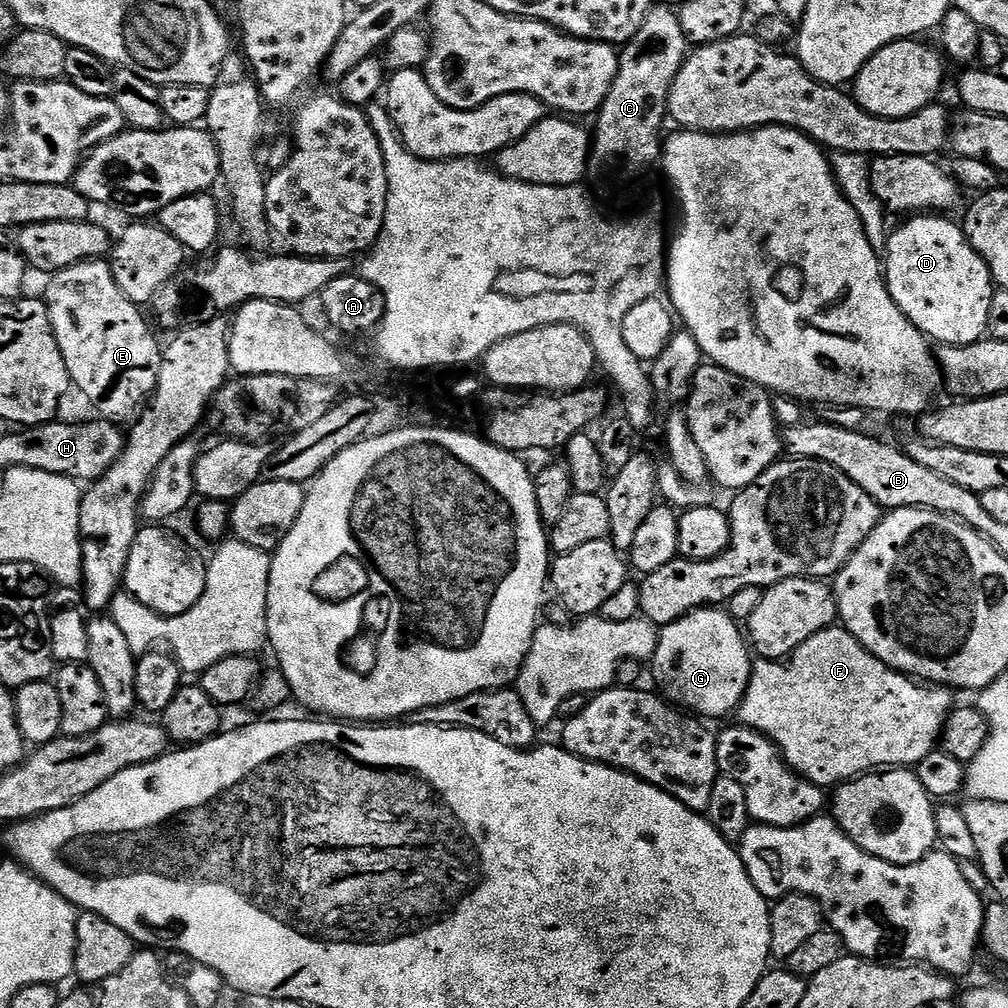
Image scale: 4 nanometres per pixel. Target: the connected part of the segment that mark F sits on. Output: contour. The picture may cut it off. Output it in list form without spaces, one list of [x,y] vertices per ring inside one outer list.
[[[833,626],[814,634],[806,642],[802,642],[802,646],[798,646],[792,651],[791,656],[783,660],[757,659],[752,665],[748,688],[739,704],[738,715],[740,714],[739,723],[743,727],[752,728],[775,742],[789,768],[805,776],[811,784],[818,784],[821,788],[828,790],[833,786],[854,780],[857,776],[871,774],[877,770],[915,766],[918,762],[922,762],[922,758],[926,758],[926,754],[937,751],[942,740],[944,723],[948,721],[948,715],[952,713],[954,707],[952,696],[953,693],[943,686],[921,686],[912,677],[895,672],[890,666],[886,666],[886,662],[874,658],[874,654],[870,654],[870,650],[866,650],[866,646],[858,642],[858,638],[851,636],[847,628]]]

